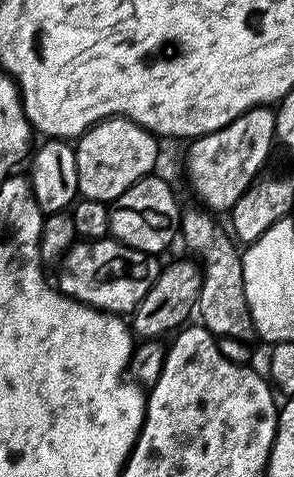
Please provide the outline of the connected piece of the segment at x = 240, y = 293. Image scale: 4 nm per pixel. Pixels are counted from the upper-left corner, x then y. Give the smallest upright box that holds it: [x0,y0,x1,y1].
[179,208,254,342]

